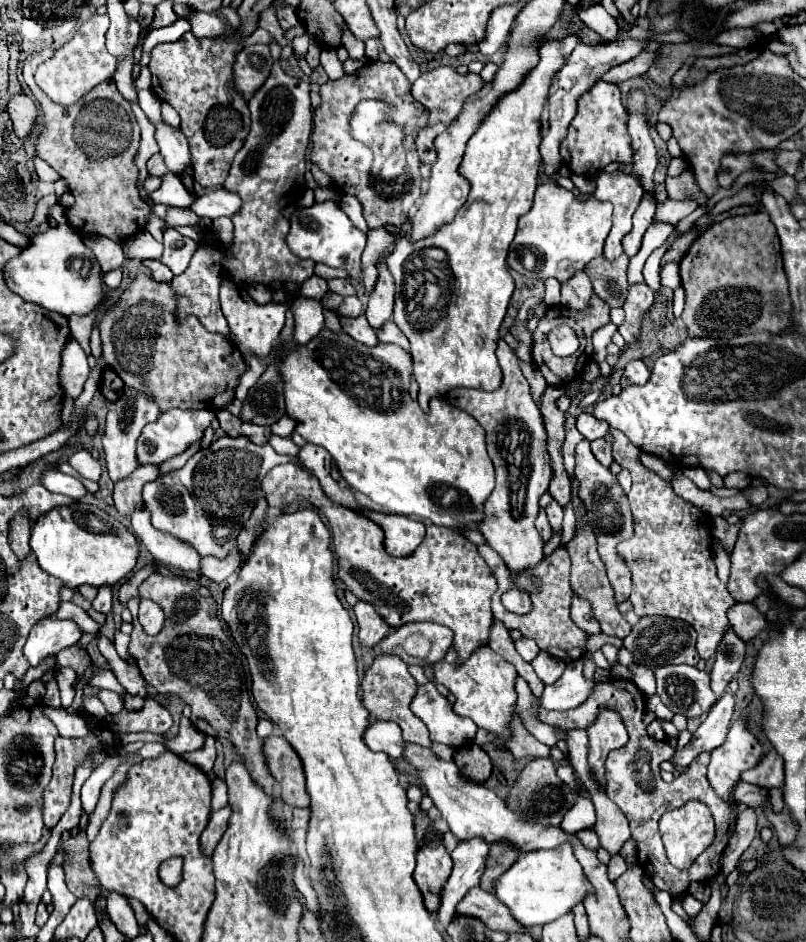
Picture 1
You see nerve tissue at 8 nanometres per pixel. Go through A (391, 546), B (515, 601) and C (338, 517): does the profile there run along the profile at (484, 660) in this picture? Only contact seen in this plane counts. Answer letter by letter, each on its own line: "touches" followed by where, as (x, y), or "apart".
A: apart
B: apart
C: touches (469, 655)

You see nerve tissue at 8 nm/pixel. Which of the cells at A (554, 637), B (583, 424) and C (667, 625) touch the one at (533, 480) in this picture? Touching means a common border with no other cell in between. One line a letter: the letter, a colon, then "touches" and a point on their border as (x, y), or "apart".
A: touches (507, 565)
B: apart
C: apart

